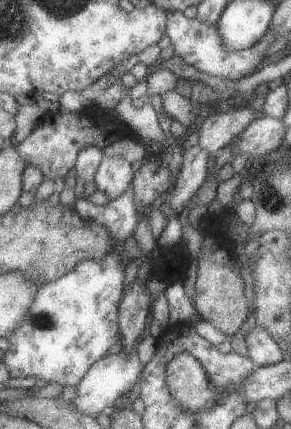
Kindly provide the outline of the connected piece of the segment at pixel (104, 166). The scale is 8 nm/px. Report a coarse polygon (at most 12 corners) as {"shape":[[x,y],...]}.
{"shape":[[103,158],[96,189],[116,200],[130,187],[131,164]]}

